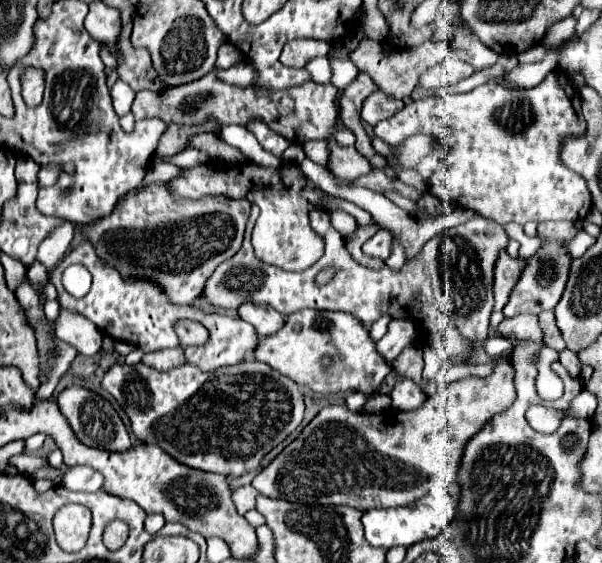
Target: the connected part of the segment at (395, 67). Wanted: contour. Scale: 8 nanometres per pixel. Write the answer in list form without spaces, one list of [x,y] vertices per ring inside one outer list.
[[[361,40],[361,44],[357,46],[355,52],[351,52],[351,60],[353,64],[361,70],[361,72],[367,72],[377,84],[379,84],[379,90],[385,92],[387,96],[393,96],[393,98],[409,98],[411,92],[415,90],[415,86],[419,84],[421,75],[428,70],[428,66],[436,64],[437,52],[443,52],[447,50],[449,46],[445,42],[425,42],[413,50],[399,50],[399,52],[393,52],[393,54],[385,54],[381,50],[381,42],[375,42],[375,40]]]

